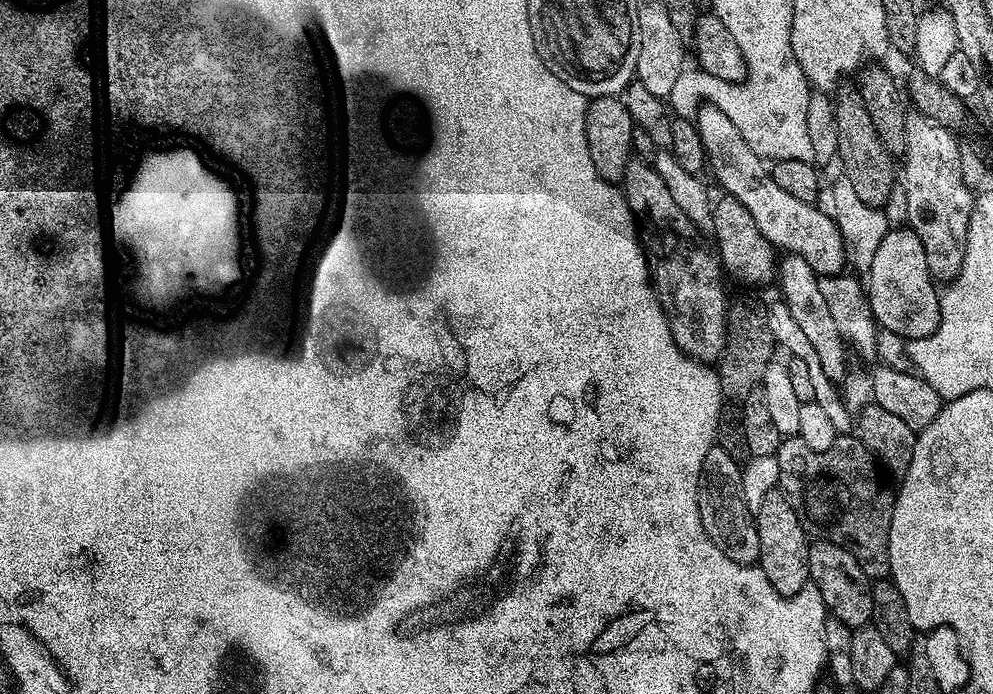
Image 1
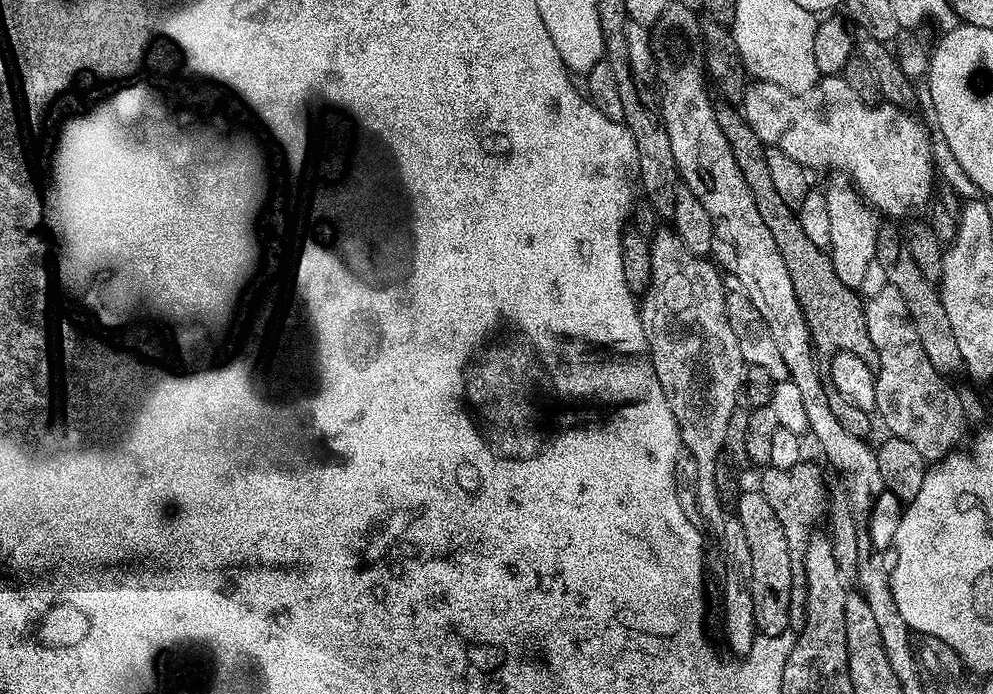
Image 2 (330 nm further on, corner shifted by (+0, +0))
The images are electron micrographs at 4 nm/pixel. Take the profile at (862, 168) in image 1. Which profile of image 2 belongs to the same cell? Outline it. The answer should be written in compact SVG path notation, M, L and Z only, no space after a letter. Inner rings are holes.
M892 222L879 225L876 234L875 263L886 270L888 283L894 285L902 293L906 302L906 310L910 310L910 318L914 322L914 330L918 330L918 338L922 342L922 350L926 350L926 358L930 358L930 366L941 372L946 378L952 378L956 371L964 368L962 353L958 351L958 342L954 338L954 330L950 326L950 317L946 314L946 306L942 306L940 289L933 281L926 279L922 270L918 270L918 262L910 258L910 250L905 237L896 233Z

